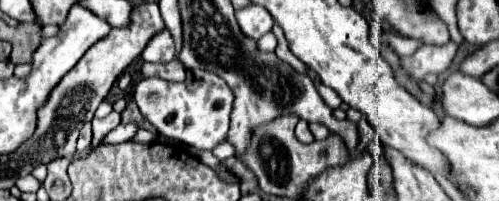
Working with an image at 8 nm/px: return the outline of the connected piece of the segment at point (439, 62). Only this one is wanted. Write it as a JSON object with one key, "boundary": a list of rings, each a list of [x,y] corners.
{"boundary":[[[450,41],[444,47],[436,45],[422,45],[416,49],[410,57],[400,57],[400,67],[406,71],[408,77],[414,81],[424,81],[426,75],[440,75],[450,69],[452,59],[456,55],[458,47]]]}

